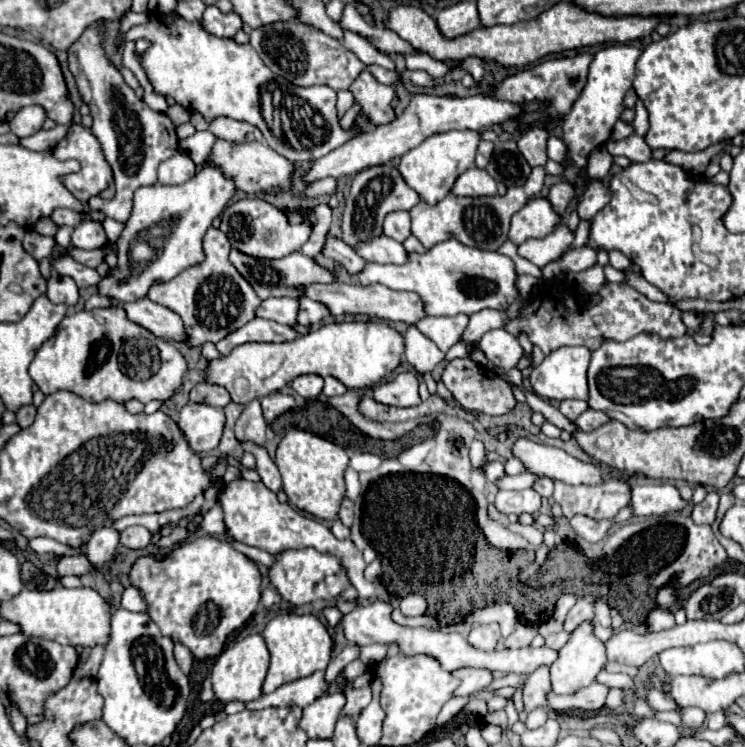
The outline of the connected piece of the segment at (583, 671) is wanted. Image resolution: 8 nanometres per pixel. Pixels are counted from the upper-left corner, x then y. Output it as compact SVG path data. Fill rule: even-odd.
M582 622L576 630L570 632L570 640L564 644L564 648L558 650L556 662L550 666L550 676L552 676L552 688L558 694L568 694L576 692L588 684L592 684L598 676L598 672L606 664L606 652L604 652L604 642L594 636L594 624L592 622Z

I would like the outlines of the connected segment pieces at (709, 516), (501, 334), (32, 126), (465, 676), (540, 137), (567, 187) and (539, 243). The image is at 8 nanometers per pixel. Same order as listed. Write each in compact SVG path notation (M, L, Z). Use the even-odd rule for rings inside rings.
M708 492L708 496L692 508L692 520L696 524L712 524L716 518L716 508L718 508L718 492Z
M500 328L500 330L490 330L486 332L480 342L478 342L478 348L486 354L486 358L504 368L504 370L512 370L516 368L518 360L524 356L524 350L522 346L518 344L518 338L512 336L508 330Z
M28 106L18 110L18 114L10 120L10 130L20 138L32 136L38 130L42 130L44 120L46 120L46 112L42 106Z
M458 668L454 676L460 680L454 696L470 696L492 682L492 672L482 668Z
M530 128L522 138L518 140L518 150L522 156L528 160L530 166L544 166L548 156L546 156L546 142L550 134L546 128Z
M556 182L554 186L550 186L548 200L552 204L552 210L556 214L564 214L566 204L572 200L572 196L574 196L574 186L568 182Z
M562 224L540 240L526 240L524 244L520 244L518 254L536 264L538 268L544 268L548 262L558 260L570 248L572 240L574 234L568 230L566 224Z

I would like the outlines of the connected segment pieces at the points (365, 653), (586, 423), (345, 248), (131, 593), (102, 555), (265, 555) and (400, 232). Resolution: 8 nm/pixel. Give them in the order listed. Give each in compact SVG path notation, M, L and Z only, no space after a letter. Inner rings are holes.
M370 644L370 646L362 646L360 648L360 660L366 664L366 666L374 666L374 664L378 664L384 656L386 656L386 650L388 650L388 646L384 646L384 644Z
M586 410L584 414L580 414L580 416L574 420L574 424L576 424L576 428L578 428L578 430L582 430L582 432L592 432L594 428L598 428L598 426L606 424L608 420L610 420L610 418L608 418L604 412Z
M328 232L328 236L326 236L322 254L334 258L336 262L340 262L352 276L358 274L358 272L366 266L366 262L364 262L364 260L362 260L362 258L360 258L348 244L344 244L340 238L332 236L330 232Z
M128 586L122 590L122 606L132 612L146 612L146 602L140 598L134 586Z
M106 526L106 528L100 528L96 530L88 544L86 544L86 556L90 560L90 564L100 570L100 566L114 554L118 546L118 532L112 528L112 526Z
M232 540L231 544L234 548L236 548L236 550L242 552L245 556L254 562L261 563L267 567L271 567L275 562L275 557L266 551L246 545L236 540Z
M390 212L384 218L384 234L404 242L410 236L410 212Z

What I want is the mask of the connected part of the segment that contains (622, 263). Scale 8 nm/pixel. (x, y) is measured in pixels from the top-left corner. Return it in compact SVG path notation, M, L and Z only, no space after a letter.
M610 252L610 264L620 272L630 272L630 260L620 252Z

